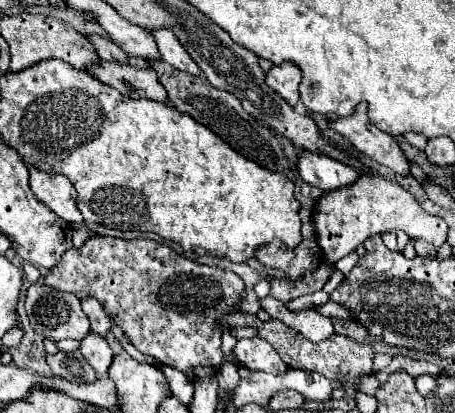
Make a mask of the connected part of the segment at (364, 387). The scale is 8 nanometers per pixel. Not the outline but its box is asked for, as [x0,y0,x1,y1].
[358,374,380,396]

